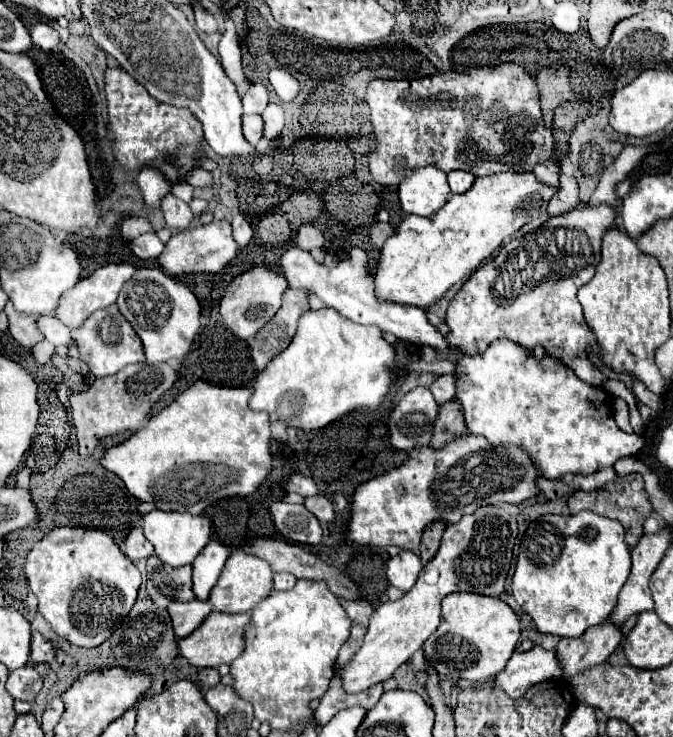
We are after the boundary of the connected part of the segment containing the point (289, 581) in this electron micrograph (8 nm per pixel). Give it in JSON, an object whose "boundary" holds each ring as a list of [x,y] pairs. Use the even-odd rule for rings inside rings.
{"boundary":[[[275,573],[275,589],[277,591],[287,591],[287,589],[291,589],[293,585],[295,585],[295,575],[291,575],[291,573]]]}

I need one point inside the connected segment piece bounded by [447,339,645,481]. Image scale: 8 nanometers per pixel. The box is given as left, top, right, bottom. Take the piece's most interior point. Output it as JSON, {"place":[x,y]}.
{"place":[565,425]}

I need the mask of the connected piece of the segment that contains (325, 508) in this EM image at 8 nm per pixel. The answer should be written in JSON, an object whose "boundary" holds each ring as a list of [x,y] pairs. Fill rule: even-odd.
{"boundary":[[[319,495],[319,497],[309,497],[309,499],[305,499],[303,503],[305,503],[305,507],[307,507],[321,523],[331,523],[331,521],[335,519],[333,503],[331,503],[327,497],[323,497],[323,495]]]}

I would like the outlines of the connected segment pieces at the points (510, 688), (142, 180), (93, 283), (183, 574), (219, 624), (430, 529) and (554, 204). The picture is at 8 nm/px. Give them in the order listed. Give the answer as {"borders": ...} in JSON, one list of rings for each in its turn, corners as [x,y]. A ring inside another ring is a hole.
{"borders":[[[[535,645],[531,651],[515,651],[507,667],[497,673],[493,687],[505,691],[513,699],[519,699],[531,685],[559,677],[561,669],[555,659],[555,649],[547,651],[541,645]]],[[[143,169],[139,175],[137,175],[137,185],[141,189],[141,197],[143,197],[143,203],[149,211],[153,209],[159,209],[161,207],[161,201],[163,197],[169,193],[169,185],[167,185],[167,179],[157,171],[157,169]]],[[[125,263],[109,264],[97,269],[61,297],[61,303],[53,315],[67,327],[79,327],[93,311],[115,303],[119,289],[125,281],[129,281],[133,271],[133,265]]],[[[159,557],[147,559],[147,591],[155,605],[167,607],[171,601],[191,601],[191,565],[169,567]]],[[[209,613],[205,621],[191,633],[187,639],[179,639],[179,655],[195,667],[219,667],[221,663],[231,663],[243,651],[243,631],[249,623],[249,615],[225,615],[225,613]]],[[[433,521],[423,531],[423,537],[419,543],[419,557],[423,563],[427,563],[435,555],[435,551],[439,549],[439,541],[441,541],[443,531],[445,531],[445,525],[439,525],[439,521]]],[[[561,171],[559,181],[561,181],[559,189],[557,189],[555,197],[549,201],[549,209],[547,209],[549,215],[563,215],[563,213],[571,211],[579,201],[579,197],[577,197],[577,193],[579,193],[577,181],[573,177],[565,175],[563,171]]]]}

